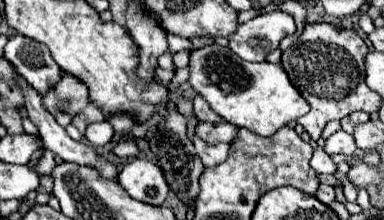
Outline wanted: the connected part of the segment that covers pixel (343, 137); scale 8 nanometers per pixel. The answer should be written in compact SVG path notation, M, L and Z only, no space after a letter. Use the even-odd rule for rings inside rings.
M343 130L335 132L333 136L329 136L325 140L325 152L327 154L345 154L345 156L353 156L357 152L357 144L355 138Z

